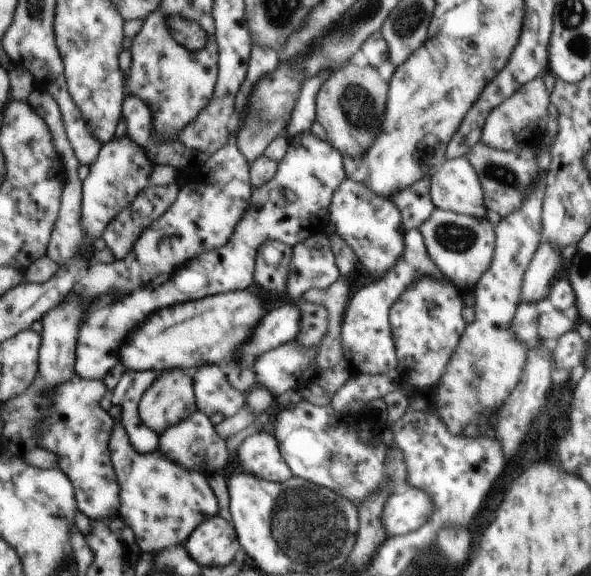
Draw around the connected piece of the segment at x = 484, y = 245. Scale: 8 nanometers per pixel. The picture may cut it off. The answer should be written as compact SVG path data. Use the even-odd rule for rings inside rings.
M435 208L429 219L418 229L421 232L429 259L459 289L473 289L489 269L494 253L495 232L487 218L476 218L449 210Z

